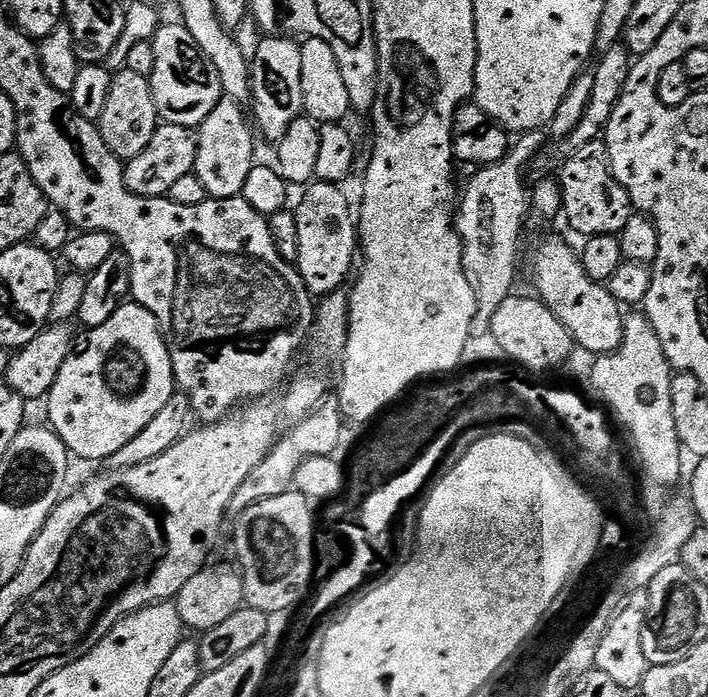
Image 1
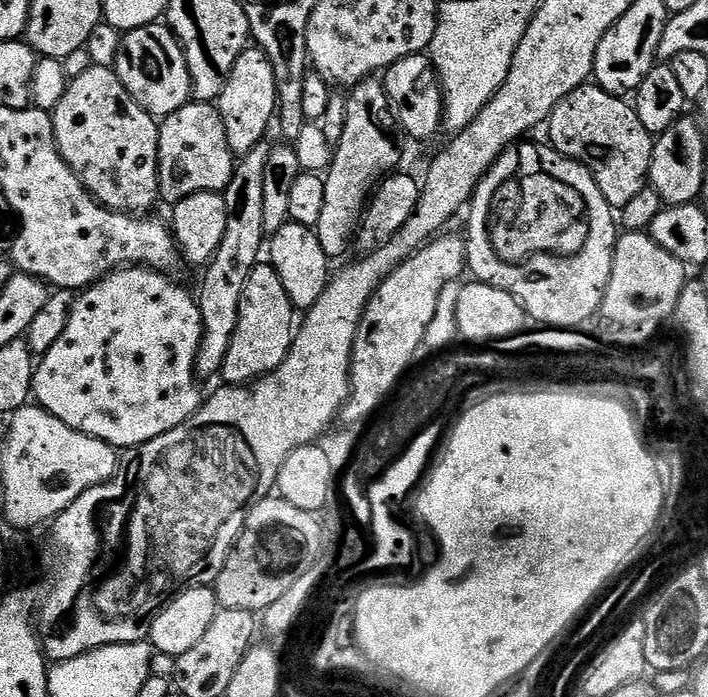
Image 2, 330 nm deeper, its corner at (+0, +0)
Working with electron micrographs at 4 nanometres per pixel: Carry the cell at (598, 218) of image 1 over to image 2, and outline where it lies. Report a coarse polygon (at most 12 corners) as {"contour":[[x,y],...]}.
{"contour":[[589,82],[546,121],[614,210],[649,187],[654,137]]}

